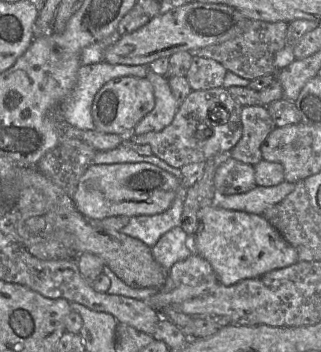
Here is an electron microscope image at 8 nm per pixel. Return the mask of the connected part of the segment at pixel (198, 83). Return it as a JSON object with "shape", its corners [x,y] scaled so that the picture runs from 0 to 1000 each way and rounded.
{"shape":[[[604,159],[579,224],[598,256],[648,256],[692,247],[704,205],[682,176]]]}

